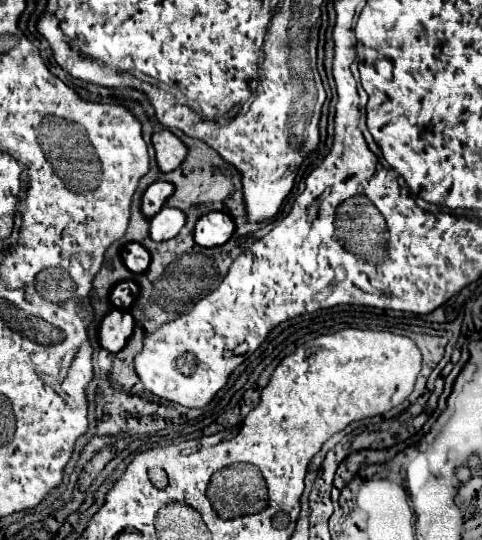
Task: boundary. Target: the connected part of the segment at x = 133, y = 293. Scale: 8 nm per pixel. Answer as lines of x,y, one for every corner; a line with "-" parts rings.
123,281
117,287
113,287
109,299
117,309
129,309
133,299
137,297
137,293
139,293
139,289
137,289
137,285
133,281

